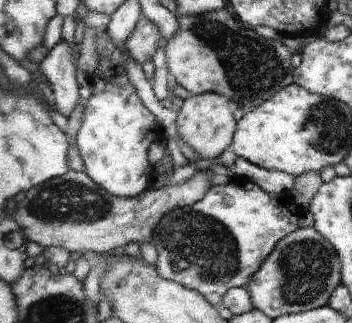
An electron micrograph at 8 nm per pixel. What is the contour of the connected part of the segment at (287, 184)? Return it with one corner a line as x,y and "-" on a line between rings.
237,157
235,160
232,172
235,177
252,180
268,193
292,192
292,188
295,186
293,175
257,166
241,157

